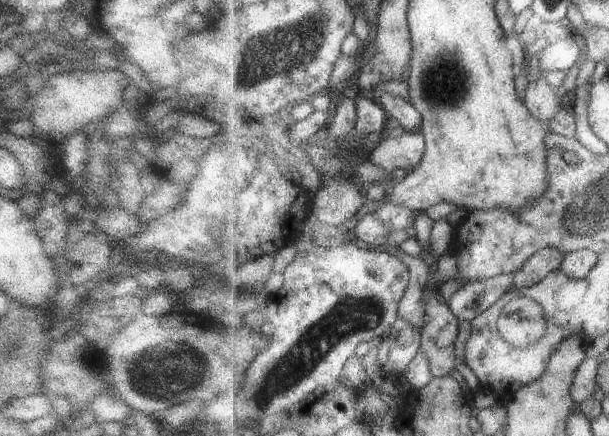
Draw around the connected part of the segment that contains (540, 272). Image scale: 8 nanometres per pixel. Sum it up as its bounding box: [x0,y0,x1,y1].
[514,249,568,289]

